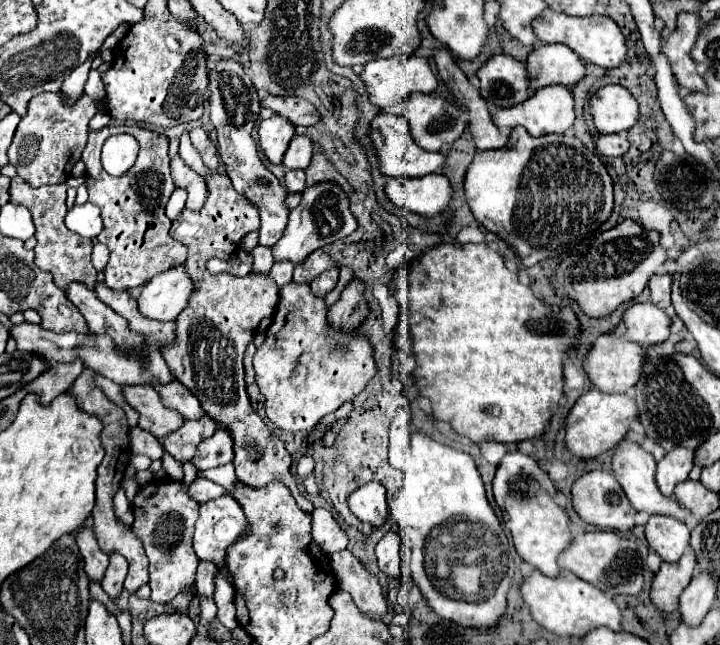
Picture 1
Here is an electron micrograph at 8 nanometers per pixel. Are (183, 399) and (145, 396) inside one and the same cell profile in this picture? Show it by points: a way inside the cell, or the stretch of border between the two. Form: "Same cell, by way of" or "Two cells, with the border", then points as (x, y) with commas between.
Two cells, with the border (155, 385), (156, 391), (159, 391), (162, 398), (162, 403), (165, 403), (166, 407), (179, 411), (185, 417), (185, 420)

